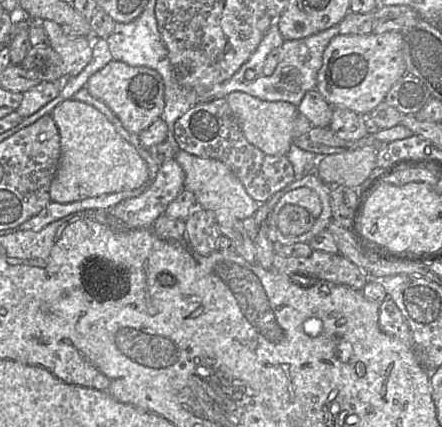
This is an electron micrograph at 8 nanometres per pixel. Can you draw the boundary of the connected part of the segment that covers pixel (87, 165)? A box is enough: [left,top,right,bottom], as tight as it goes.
[50,98,147,201]

